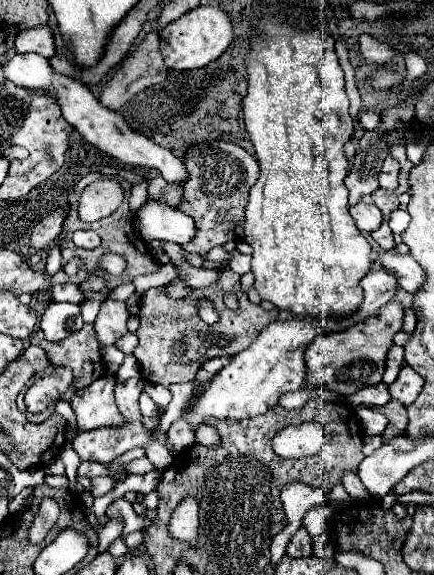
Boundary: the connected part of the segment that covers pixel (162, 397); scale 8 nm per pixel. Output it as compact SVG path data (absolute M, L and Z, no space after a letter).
M145 382L145 392L153 398L155 404L159 404L161 408L165 408L171 402L171 392L161 386L161 384L153 384L153 382Z

